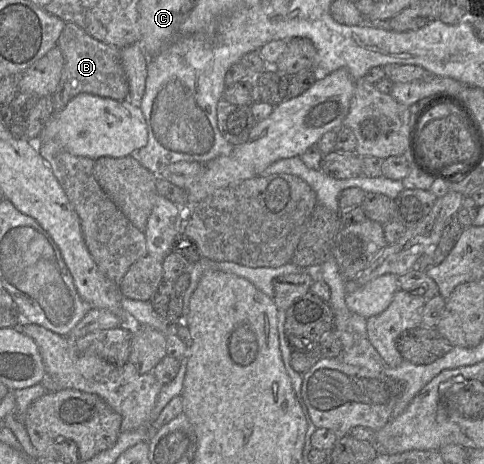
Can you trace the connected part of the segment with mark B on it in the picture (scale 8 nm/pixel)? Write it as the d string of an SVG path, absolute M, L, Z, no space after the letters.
M66 23L57 46L62 52L64 66L59 85L52 95L54 112L62 110L71 99L81 93L117 101L128 98L129 86L121 64L120 49L96 40L74 23Z

